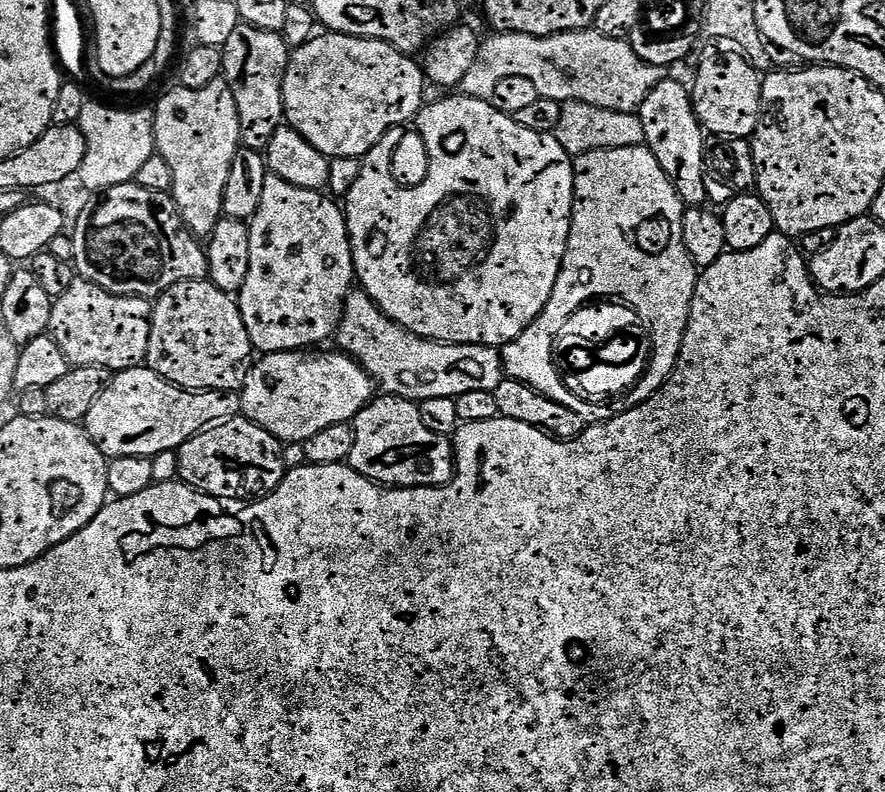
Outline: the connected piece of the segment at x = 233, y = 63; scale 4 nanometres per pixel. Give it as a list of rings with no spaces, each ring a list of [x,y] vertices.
[[[242,22],[238,30],[230,34],[230,42],[224,44],[222,51],[222,76],[232,88],[234,102],[238,106],[241,145],[253,148],[256,152],[264,152],[270,146],[270,138],[274,138],[274,130],[278,130],[285,123],[284,75],[288,69],[290,55],[288,43],[279,32],[256,28],[256,40],[252,46],[248,24]]]

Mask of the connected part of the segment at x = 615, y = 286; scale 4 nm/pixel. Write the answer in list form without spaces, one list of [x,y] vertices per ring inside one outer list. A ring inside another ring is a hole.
[[[647,146],[587,152],[575,157],[572,169],[576,175],[576,202],[572,205],[572,229],[568,239],[568,252],[564,255],[564,266],[560,269],[556,291],[548,299],[548,305],[536,321],[521,336],[504,345],[502,359],[504,371],[511,379],[529,384],[554,402],[584,414],[587,413],[589,401],[573,389],[567,388],[558,375],[556,335],[567,326],[568,319],[579,310],[580,304],[594,299],[595,296],[616,295],[620,296],[616,298],[627,303],[629,309],[634,310],[639,319],[641,316],[648,323],[648,328],[652,331],[652,361],[645,372],[643,369],[642,375],[630,392],[631,403],[641,404],[652,399],[653,394],[676,369],[676,359],[680,357],[684,332],[688,328],[688,315],[696,289],[698,269],[686,250],[682,234],[686,205],[668,175],[662,170],[662,166],[658,166],[658,158],[654,158]]]

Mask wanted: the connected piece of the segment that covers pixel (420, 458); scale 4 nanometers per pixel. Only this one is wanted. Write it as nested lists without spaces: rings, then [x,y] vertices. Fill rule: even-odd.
[[[380,394],[351,421],[354,450],[346,461],[349,468],[374,480],[381,486],[394,488],[441,488],[456,474],[454,444],[424,421],[421,405],[401,396]]]

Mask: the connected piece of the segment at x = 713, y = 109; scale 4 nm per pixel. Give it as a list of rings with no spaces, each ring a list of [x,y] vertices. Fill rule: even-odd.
[[[732,52],[708,56],[701,62],[696,72],[696,85],[693,83],[690,88],[692,105],[701,124],[711,135],[748,138],[760,124],[762,76],[745,56]]]

